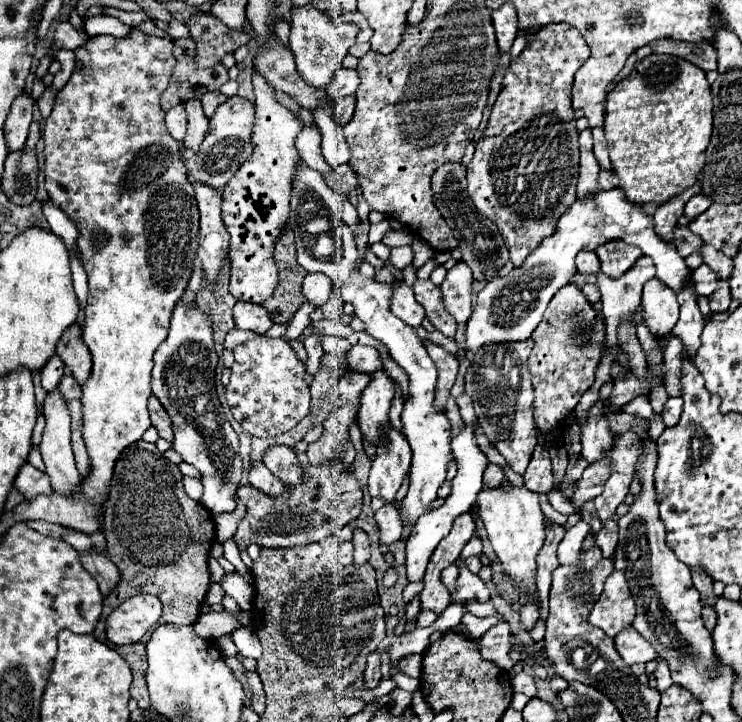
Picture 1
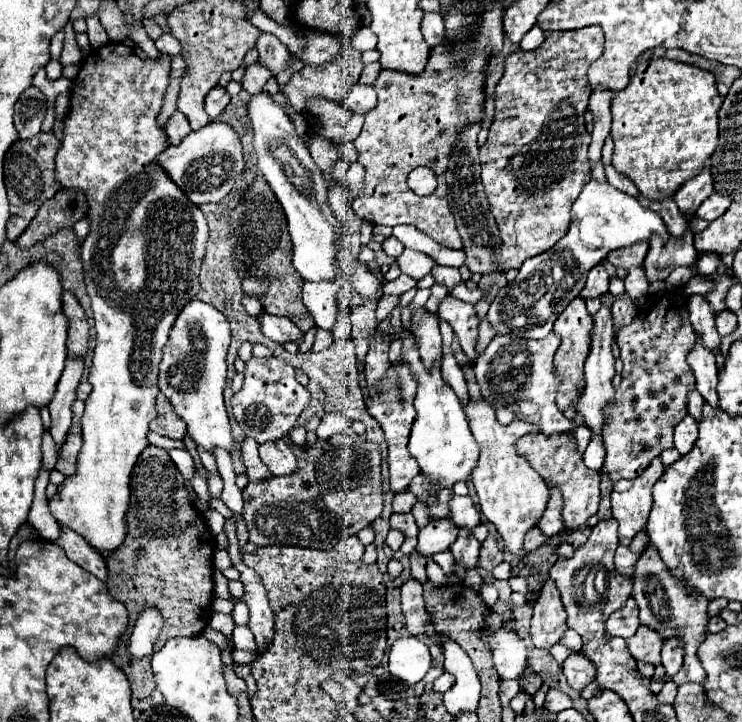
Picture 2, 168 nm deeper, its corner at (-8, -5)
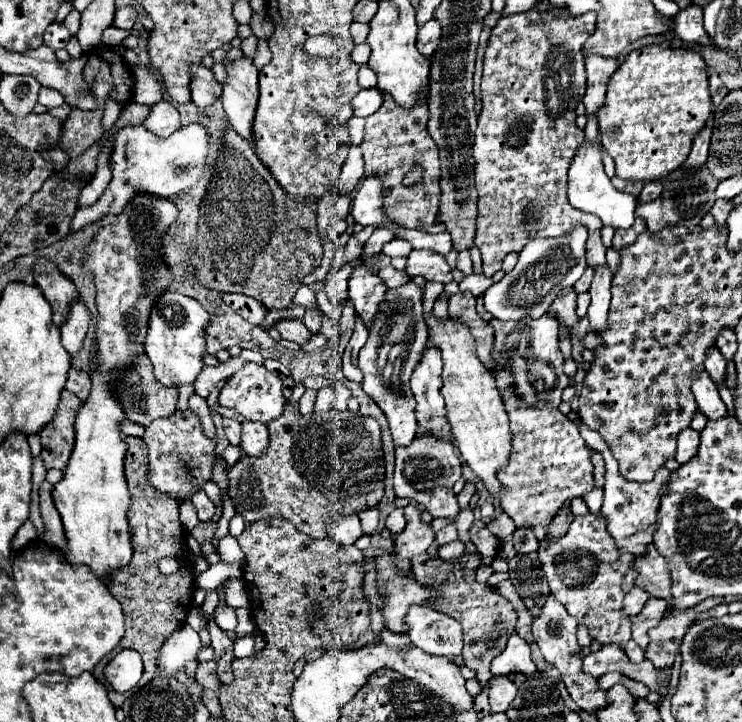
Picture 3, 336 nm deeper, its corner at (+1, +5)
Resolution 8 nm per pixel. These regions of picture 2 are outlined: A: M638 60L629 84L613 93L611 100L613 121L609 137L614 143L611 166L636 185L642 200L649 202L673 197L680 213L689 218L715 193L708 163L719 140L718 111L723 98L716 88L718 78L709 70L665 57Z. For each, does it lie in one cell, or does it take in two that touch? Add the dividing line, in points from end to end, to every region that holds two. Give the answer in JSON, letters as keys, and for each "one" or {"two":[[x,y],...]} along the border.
{"A":{"two":[[707,163],[690,177],[673,196]]}}

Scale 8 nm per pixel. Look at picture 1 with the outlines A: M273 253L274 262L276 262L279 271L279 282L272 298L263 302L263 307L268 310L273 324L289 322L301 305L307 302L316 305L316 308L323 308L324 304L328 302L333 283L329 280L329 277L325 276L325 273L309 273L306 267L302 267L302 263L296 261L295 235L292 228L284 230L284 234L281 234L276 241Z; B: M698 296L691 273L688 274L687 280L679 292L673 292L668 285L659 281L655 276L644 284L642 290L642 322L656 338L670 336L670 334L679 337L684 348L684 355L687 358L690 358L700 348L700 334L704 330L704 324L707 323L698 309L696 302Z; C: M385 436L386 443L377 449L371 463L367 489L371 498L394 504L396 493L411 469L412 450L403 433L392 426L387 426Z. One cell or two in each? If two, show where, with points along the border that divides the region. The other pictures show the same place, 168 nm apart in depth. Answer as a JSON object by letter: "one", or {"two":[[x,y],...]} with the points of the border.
{"A":{"two":[[307,272],[300,286],[300,290],[307,301]]},"B":{"two":[[676,292],[678,318],[670,331],[671,333]]},"C":"one"}

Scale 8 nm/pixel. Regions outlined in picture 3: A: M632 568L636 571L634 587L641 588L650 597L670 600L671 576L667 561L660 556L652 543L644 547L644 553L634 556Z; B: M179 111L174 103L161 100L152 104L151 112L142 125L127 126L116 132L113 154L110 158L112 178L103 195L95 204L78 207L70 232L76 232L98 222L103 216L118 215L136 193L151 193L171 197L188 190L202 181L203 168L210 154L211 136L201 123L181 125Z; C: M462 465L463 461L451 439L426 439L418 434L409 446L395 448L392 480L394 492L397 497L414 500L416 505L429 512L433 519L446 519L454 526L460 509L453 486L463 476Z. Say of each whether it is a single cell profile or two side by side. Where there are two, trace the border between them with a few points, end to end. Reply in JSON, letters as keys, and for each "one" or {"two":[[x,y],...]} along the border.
{"A":"one","B":{"two":[[142,124],[160,137],[166,137],[182,126]]},"C":"one"}

